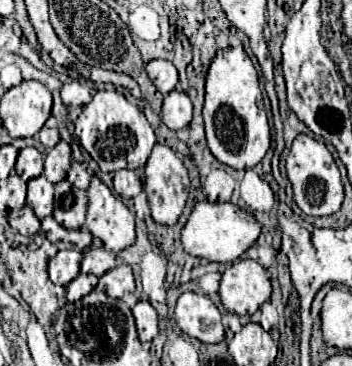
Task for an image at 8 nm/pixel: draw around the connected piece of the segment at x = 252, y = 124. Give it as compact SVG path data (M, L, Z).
M243 46L217 52L207 72L205 86L205 135L211 154L233 170L249 170L257 166L271 146L271 132L263 110L263 96L257 72Z

